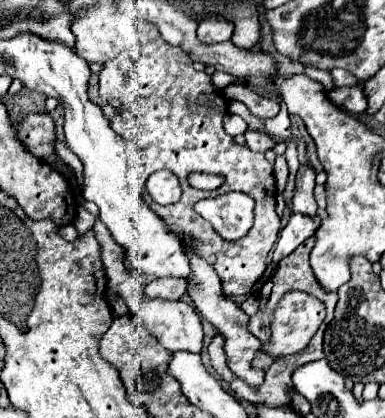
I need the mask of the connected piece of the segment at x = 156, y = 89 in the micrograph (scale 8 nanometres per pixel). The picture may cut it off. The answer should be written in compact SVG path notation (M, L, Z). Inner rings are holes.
M160 32L156 38L136 50L124 50L114 60L108 60L100 74L100 98L120 100L122 108L116 116L110 118L112 130L126 140L126 182L128 188L140 189L146 204L172 228L178 232L182 240L186 240L186 248L198 250L200 256L214 266L216 274L222 280L222 290L232 300L242 300L250 294L252 286L262 278L266 270L266 256L274 246L280 232L280 218L276 214L276 182L272 164L256 152L248 152L246 146L240 146L228 136L222 128L222 116L228 112L230 98L212 84L212 78L205 71L197 71L193 67L190 56L178 48L162 40ZM166 168L174 172L182 186L180 202L172 206L160 206L152 202L148 196L148 174ZM190 172L208 172L222 174L226 178L224 190L200 192L188 188L186 176ZM226 192L250 192L254 198L254 226L236 242L222 240L216 230L192 212L192 206L202 198L216 198Z

